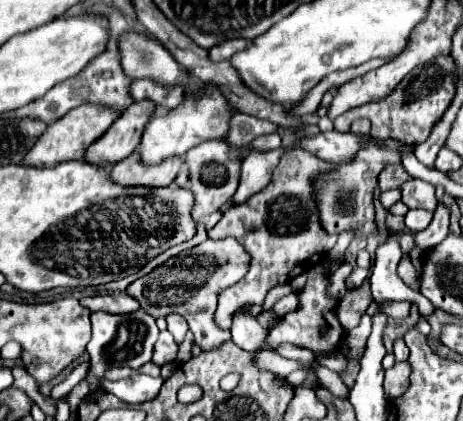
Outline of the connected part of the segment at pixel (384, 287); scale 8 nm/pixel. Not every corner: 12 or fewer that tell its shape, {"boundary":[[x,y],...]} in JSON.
{"boundary":[[398,231],[376,251],[372,295],[382,301],[413,301],[422,316],[435,310],[396,273],[402,259]]}

